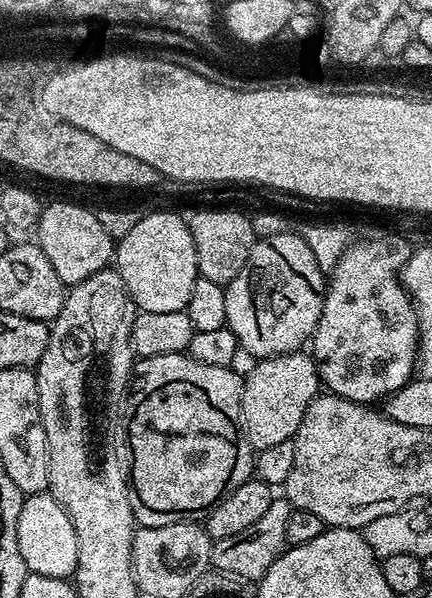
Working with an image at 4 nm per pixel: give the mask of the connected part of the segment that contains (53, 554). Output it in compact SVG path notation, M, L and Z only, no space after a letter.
M50 494L29 496L25 499L22 510L18 514L18 550L22 550L22 558L29 572L46 574L47 576L71 577L78 562L78 534L74 530L72 520L64 507Z

